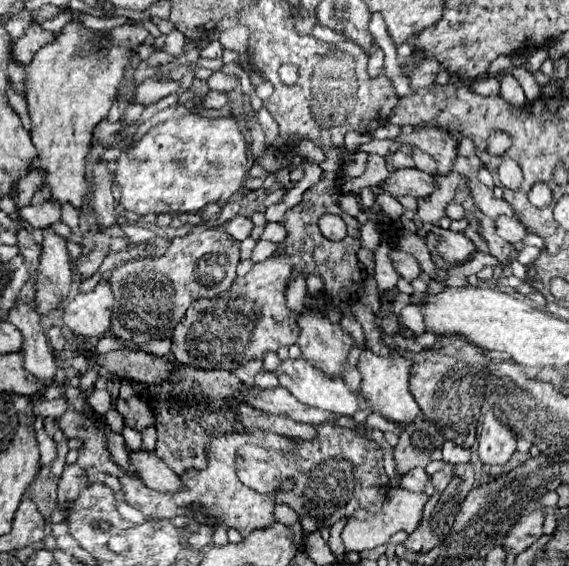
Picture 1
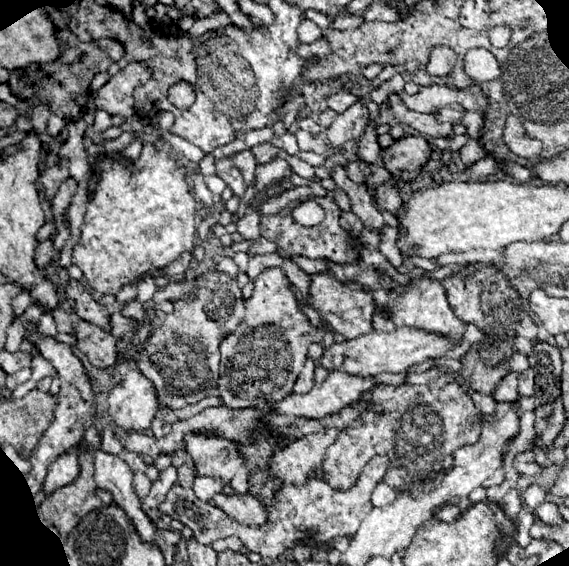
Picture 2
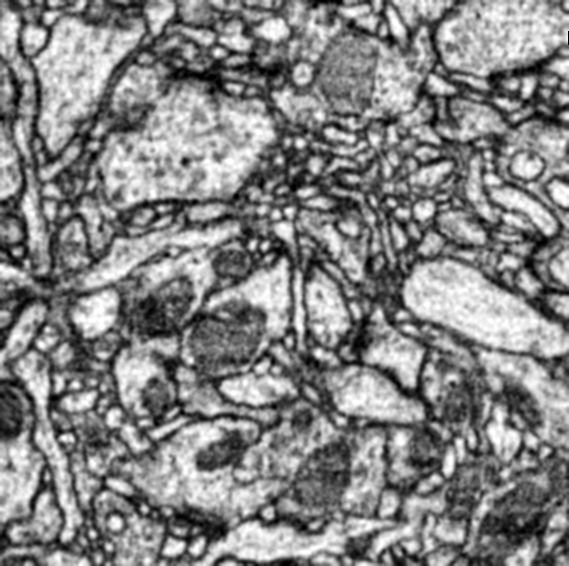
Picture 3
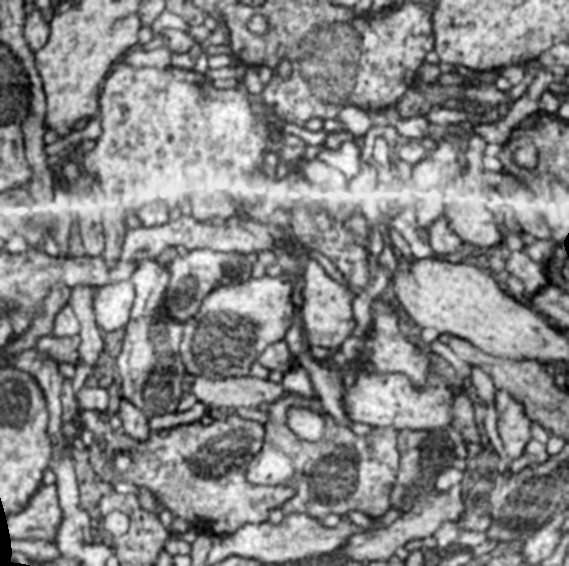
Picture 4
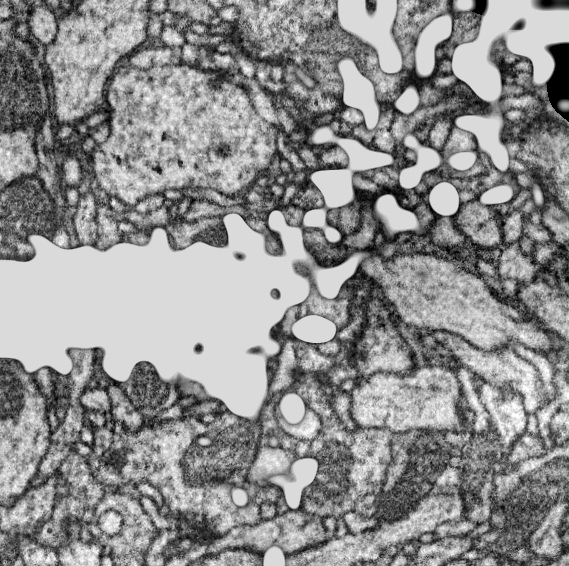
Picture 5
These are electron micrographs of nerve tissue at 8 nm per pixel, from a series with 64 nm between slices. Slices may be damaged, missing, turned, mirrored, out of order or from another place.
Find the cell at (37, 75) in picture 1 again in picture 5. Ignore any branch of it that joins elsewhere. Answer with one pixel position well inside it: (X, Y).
(95, 36)

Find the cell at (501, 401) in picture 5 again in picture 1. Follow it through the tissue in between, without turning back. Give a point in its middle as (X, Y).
(496, 446)

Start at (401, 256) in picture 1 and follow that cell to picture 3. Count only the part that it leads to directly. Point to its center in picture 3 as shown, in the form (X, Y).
(432, 242)

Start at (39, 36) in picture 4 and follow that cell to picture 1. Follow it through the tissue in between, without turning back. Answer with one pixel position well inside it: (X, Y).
(24, 49)

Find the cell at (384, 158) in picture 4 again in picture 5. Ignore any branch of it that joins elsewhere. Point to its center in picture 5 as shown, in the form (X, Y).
(385, 142)

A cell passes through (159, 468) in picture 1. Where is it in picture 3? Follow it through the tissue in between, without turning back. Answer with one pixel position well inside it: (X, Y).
(140, 446)

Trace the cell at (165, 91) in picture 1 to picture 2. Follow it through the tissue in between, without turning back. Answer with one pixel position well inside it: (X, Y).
(67, 191)

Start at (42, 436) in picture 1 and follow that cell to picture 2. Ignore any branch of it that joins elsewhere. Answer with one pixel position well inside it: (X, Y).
(166, 540)

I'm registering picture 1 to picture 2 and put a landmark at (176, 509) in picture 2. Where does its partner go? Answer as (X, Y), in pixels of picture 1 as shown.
(77, 426)

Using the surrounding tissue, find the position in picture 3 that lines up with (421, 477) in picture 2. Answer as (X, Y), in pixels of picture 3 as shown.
(303, 517)

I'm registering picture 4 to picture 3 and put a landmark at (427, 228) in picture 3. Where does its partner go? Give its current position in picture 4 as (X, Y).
(432, 231)

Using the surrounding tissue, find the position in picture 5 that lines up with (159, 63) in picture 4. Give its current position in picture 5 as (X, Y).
(166, 63)

